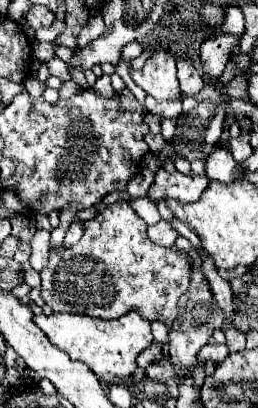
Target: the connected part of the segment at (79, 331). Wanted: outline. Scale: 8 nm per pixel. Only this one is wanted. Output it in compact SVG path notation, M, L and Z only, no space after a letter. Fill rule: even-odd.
M131 310L117 320L101 320L85 314L41 314L35 316L33 322L57 348L67 352L73 360L85 362L101 382L117 382L117 378L129 378L137 370L137 356L153 342L151 324L137 310Z

